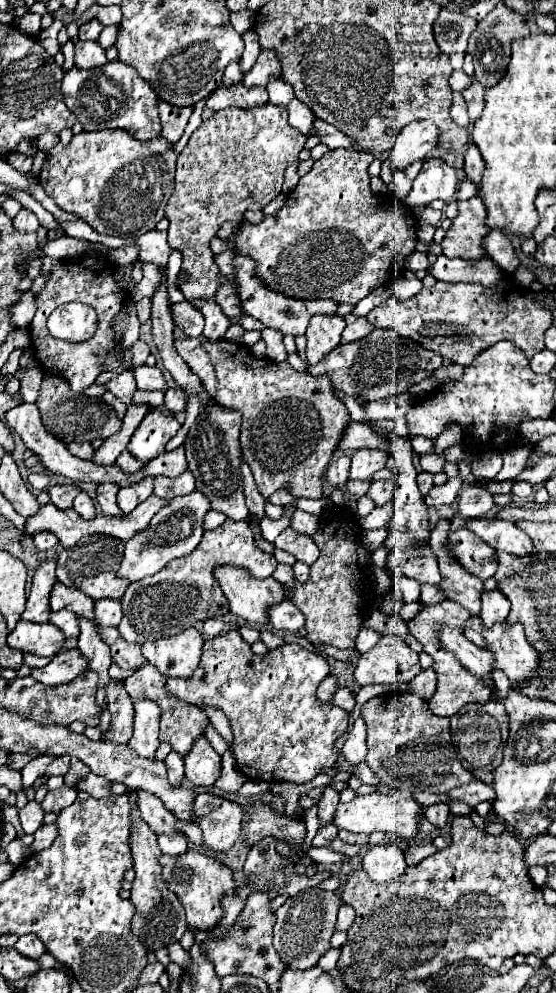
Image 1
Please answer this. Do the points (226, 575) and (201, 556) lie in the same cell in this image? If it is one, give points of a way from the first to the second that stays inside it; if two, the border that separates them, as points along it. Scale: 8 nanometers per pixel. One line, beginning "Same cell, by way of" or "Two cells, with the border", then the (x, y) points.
Two cells, with the border (229, 613), (228, 600), (214, 575), (216, 567), (233, 565), (243, 567), (257, 578), (272, 576)

